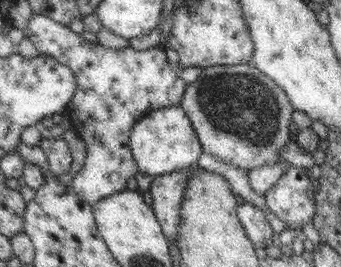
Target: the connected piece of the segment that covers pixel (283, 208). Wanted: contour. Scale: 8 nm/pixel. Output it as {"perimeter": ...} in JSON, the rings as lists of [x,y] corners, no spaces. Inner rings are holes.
{"perimeter":[[[290,166],[274,182],[274,185],[263,193],[265,205],[280,220],[287,229],[300,231],[302,226],[310,224],[314,215],[314,193],[311,176],[304,172],[304,168]]]}

